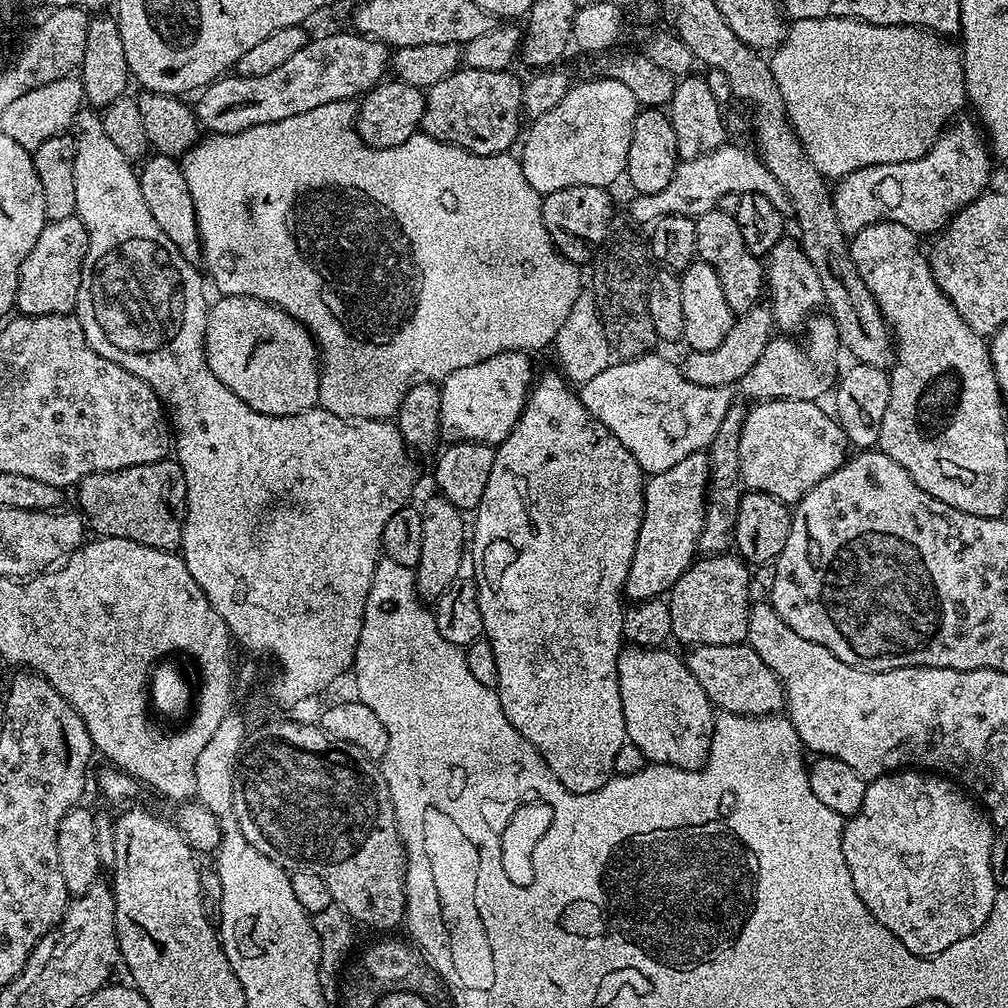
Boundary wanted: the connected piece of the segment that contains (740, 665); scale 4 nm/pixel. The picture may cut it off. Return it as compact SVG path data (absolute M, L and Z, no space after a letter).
M747 642L726 646L697 644L689 647L687 652L686 663L690 674L698 678L698 686L706 690L710 702L720 712L733 712L739 716L770 716L785 707L784 684Z

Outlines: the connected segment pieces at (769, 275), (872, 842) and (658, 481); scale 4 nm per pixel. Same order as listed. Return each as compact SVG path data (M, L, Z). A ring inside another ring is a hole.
M785 238L775 244L770 249L766 257L766 296L770 301L772 309L773 325L781 333L792 334L795 330L803 329L806 321L817 311L816 307L824 304L824 295L822 294L822 281L818 278L818 270L814 270L814 266L810 266L810 258L806 258L806 254L800 249L800 241L796 238Z
M897 770L869 783L866 798L862 798L862 810L856 816L847 817L842 854L846 854L854 890L866 910L910 954L937 956L942 950L950 950L954 942L970 938L990 918L998 891L990 870L993 835L992 821L951 779L924 770Z
M704 452L682 458L678 466L662 470L647 477L644 485L644 513L638 530L638 546L634 546L634 558L630 562L630 574L624 583L623 595L629 601L654 600L663 597L682 578L682 574L698 556L698 538L702 534L704 500L708 496L708 457Z

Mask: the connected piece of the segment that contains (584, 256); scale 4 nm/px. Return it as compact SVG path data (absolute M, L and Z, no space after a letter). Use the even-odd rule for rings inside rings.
M572 185L543 197L542 222L550 234L552 246L577 266L587 265L591 261L594 255L592 247L603 244L614 223L612 200L608 193L607 187Z

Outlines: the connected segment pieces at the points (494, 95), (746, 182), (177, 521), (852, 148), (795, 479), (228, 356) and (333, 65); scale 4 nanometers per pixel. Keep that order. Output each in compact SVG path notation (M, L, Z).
M461 67L450 78L442 78L424 97L420 127L423 135L465 148L479 156L494 156L509 151L521 135L524 110L524 84L511 71L474 70Z
M725 142L719 148L710 150L698 158L680 160L670 182L666 182L665 188L658 190L658 194L649 196L633 195L631 197L632 205L629 206L628 212L633 216L631 219L637 225L648 226L661 220L664 216L690 216L693 218L701 216L714 208L717 200L728 200L742 194L762 194L766 198L770 198L770 202L779 212L787 213L790 208L786 190L782 190L782 186L778 186L774 174L770 174L770 170L766 170L759 155L755 151L747 152L746 149L739 148L736 144Z
M165 458L158 462L150 462L142 466L130 466L122 470L95 472L82 478L75 485L76 500L87 527L92 528L97 537L126 538L130 542L138 542L142 546L150 546L158 550L176 552L180 546L184 515L186 514L186 474L175 458Z
M850 16L793 20L787 25L784 41L771 53L770 63L774 82L778 82L778 90L782 90L782 102L788 111L788 121L792 123L792 129L796 131L800 146L808 156L808 163L813 164L826 178L839 178L858 170L862 166L910 162L922 158L932 149L934 142L939 138L949 121L957 115L955 112L960 107L965 107L966 104L964 58L959 47L951 39L923 28L911 28L909 24L882 26L881 24L871 24L865 20L854 20Z
M765 400L753 403L748 408L740 439L740 479L745 489L770 494L792 506L810 490L814 490L822 478L834 474L834 470L844 465L850 445L844 439L840 425L829 413L827 416L820 406L814 400Z
M220 296L217 301L217 304L215 301L208 309L204 335L206 362L214 378L218 378L222 386L234 390L234 394L238 394L238 398L242 398L246 406L262 414L289 416L317 407L320 402L320 361L316 341L308 333L308 329L281 308L258 298Z
M355 30L332 32L317 40L316 37L309 39L307 46L282 62L282 66L270 70L270 74L221 76L195 97L194 111L201 129L212 134L234 134L250 130L250 126L273 124L282 122L282 118L306 114L306 110L326 106L326 102L355 101L381 83L389 68L390 49L381 40L361 36Z

